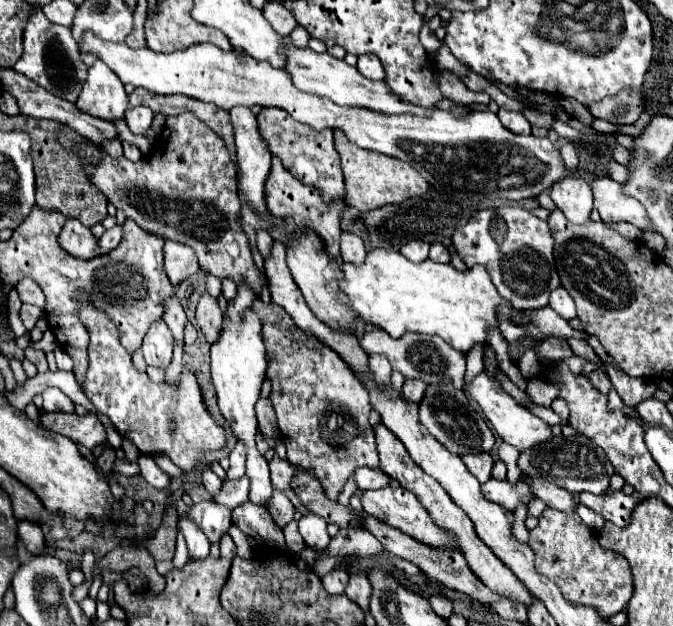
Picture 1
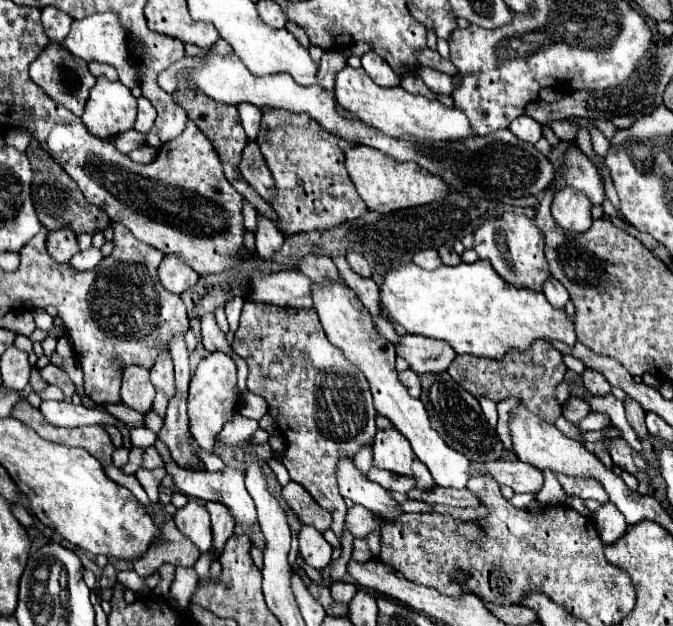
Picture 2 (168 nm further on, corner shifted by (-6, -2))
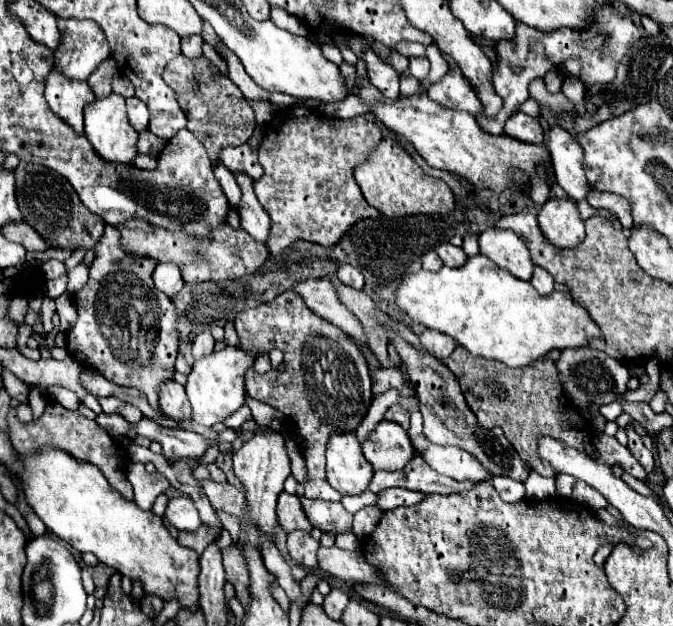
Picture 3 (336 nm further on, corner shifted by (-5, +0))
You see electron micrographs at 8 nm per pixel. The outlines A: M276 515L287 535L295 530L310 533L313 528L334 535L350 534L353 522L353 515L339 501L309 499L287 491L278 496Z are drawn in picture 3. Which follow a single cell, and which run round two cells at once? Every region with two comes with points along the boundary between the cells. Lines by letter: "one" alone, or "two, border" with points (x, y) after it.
A: two, border (300, 497), (298, 499), (304, 515), (314, 527)

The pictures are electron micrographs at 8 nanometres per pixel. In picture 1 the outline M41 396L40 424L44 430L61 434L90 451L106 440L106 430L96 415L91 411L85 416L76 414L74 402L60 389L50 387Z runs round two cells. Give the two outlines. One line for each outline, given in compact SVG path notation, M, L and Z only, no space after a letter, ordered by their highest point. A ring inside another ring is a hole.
M50 387L46 389L41 395L43 396L43 404L40 412L63 412L66 414L75 414L74 402L66 396L60 389L56 387Z
M91 411L85 416L63 412L40 414L40 424L44 430L61 434L75 444L89 448L90 451L106 440L104 426Z

